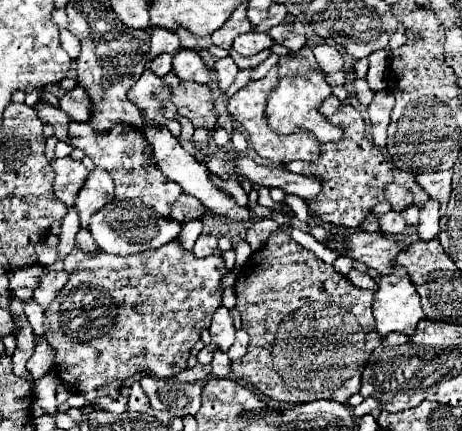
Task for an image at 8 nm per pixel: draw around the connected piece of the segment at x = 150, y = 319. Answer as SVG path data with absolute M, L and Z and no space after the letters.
M179 239L159 247L159 249L151 249L151 251L143 251L143 253L133 253L133 255L127 255L127 257L119 257L119 255L109 255L109 253L103 253L101 249L97 253L85 253L83 249L75 247L67 257L65 257L65 271L69 273L69 281L67 285L59 291L59 295L55 297L55 301L49 305L49 309L45 311L45 321L43 321L43 327L45 327L45 337L47 341L55 347L57 351L57 357L55 357L55 369L57 369L57 377L59 381L67 383L67 387L71 387L71 391L83 395L87 401L93 401L101 395L111 395L115 397L117 393L117 387L133 377L135 373L139 371L151 371L155 373L157 377L161 379L171 379L175 377L179 371L183 371L187 367L187 359L191 355L191 347L201 339L201 331L209 327L211 323L211 317L215 313L215 309L221 305L221 289L219 289L219 281L221 277L227 273L225 269L225 263L221 259L221 255L209 255L205 259L197 259L193 253L187 253Z

